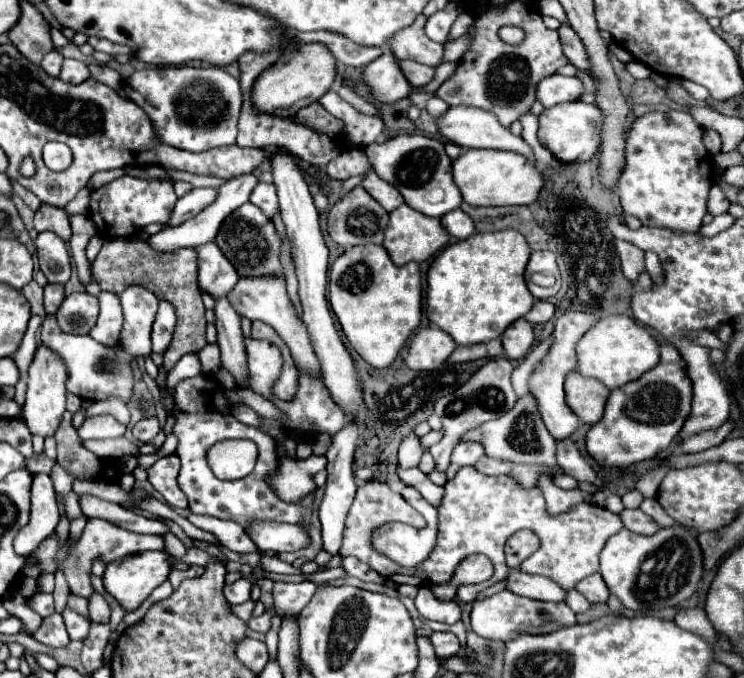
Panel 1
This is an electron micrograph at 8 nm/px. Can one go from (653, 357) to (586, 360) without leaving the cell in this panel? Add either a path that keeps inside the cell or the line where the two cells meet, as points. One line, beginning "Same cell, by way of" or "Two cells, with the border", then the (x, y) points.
Same cell, by way of (588, 358)

